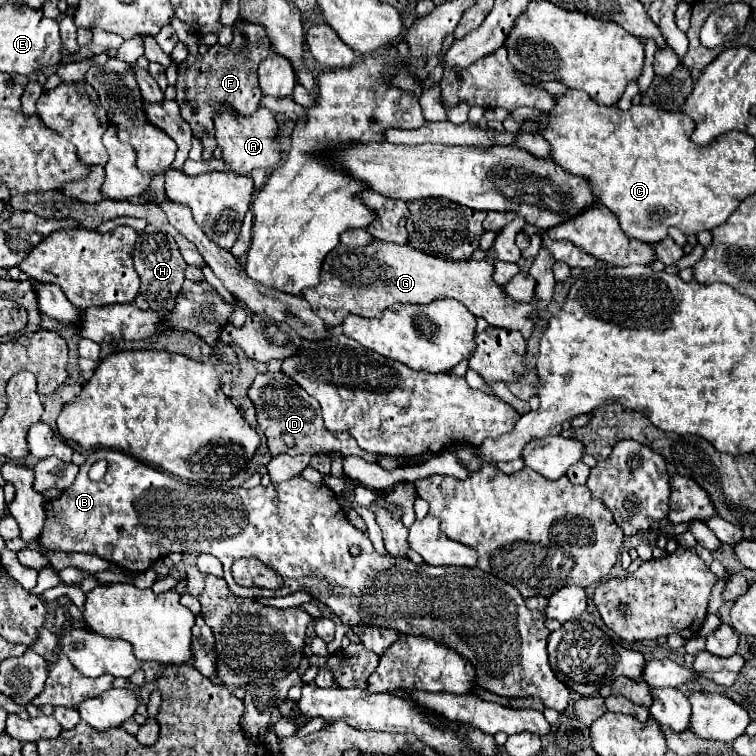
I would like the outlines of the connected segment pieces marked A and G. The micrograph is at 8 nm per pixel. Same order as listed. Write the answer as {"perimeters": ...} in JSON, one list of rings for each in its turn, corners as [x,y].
{"perimeters":[[[[259,108],[259,112],[251,116],[217,116],[215,138],[227,168],[235,174],[249,176],[253,168],[275,168],[281,162],[281,146],[277,140],[279,124],[267,108]]],[[[379,240],[365,248],[338,244],[324,259],[321,282],[315,288],[303,290],[301,294],[327,328],[341,326],[349,314],[379,318],[393,304],[427,306],[439,298],[453,298],[465,304],[471,314],[485,318],[489,326],[519,330],[527,340],[535,326],[531,314],[537,310],[535,302],[523,304],[509,298],[503,286],[493,280],[493,262],[485,258],[455,262],[429,256],[411,248],[409,244],[397,246],[393,242]]]]}

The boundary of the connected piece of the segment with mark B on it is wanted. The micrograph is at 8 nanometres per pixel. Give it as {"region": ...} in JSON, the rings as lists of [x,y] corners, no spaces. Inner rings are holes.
{"region":[[[97,450],[97,452],[93,452],[93,454],[87,456],[85,464],[81,466],[81,472],[79,472],[77,480],[75,480],[75,482],[73,482],[59,498],[43,502],[43,508],[45,508],[45,516],[47,516],[47,518],[45,518],[45,526],[43,526],[41,534],[39,534],[39,544],[41,544],[41,548],[45,548],[45,550],[49,550],[49,552],[55,552],[55,550],[57,550],[57,552],[65,552],[65,554],[71,554],[71,552],[89,552],[89,554],[97,554],[99,558],[103,558],[103,560],[107,560],[107,562],[111,562],[111,564],[117,564],[117,566],[121,566],[121,568],[125,568],[125,570],[129,570],[129,572],[133,572],[133,574],[135,574],[135,572],[137,572],[137,574],[139,574],[139,572],[145,572],[147,568],[151,568],[151,564],[153,564],[155,560],[167,556],[167,554],[171,554],[171,552],[183,552],[183,554],[185,554],[185,552],[195,552],[195,554],[205,552],[205,554],[211,554],[211,556],[215,556],[215,558],[221,560],[223,570],[225,570],[225,582],[229,584],[229,588],[231,588],[231,592],[233,592],[235,596],[243,596],[243,598],[267,596],[267,598],[269,598],[269,596],[287,596],[287,594],[293,594],[293,592],[307,592],[307,594],[311,594],[317,602],[329,606],[329,608],[341,618],[341,622],[347,624],[355,634],[359,634],[359,628],[361,628],[361,626],[391,628],[391,630],[395,630],[395,632],[399,632],[399,634],[407,634],[407,636],[425,636],[425,638],[431,638],[431,640],[435,640],[435,642],[439,642],[439,644],[445,644],[445,646],[453,648],[455,652],[459,652],[461,656],[465,656],[465,658],[477,668],[477,684],[483,686],[485,690],[493,692],[493,694],[507,696],[507,698],[539,696],[539,698],[543,700],[545,708],[553,708],[553,710],[557,710],[557,712],[563,712],[563,710],[569,706],[569,702],[571,702],[571,692],[569,692],[569,688],[567,688],[563,682],[559,682],[559,680],[555,678],[555,674],[553,674],[553,670],[551,670],[551,666],[549,666],[549,660],[547,660],[547,636],[549,636],[549,630],[545,628],[545,614],[539,612],[539,610],[535,610],[535,612],[529,610],[529,608],[525,606],[523,596],[519,594],[519,590],[517,590],[515,586],[511,586],[511,584],[507,584],[507,582],[503,582],[503,580],[499,580],[499,578],[495,578],[495,576],[491,576],[491,574],[487,574],[487,572],[483,572],[483,570],[479,570],[477,566],[475,566],[475,568],[465,568],[465,566],[431,566],[431,564],[427,564],[427,562],[415,564],[415,562],[411,562],[411,560],[405,558],[405,556],[393,556],[393,554],[389,554],[389,552],[379,554],[379,552],[373,548],[373,544],[371,544],[367,532],[361,532],[361,530],[357,530],[353,524],[349,524],[349,520],[347,520],[347,516],[345,516],[345,510],[341,508],[339,500],[335,498],[335,494],[333,494],[325,484],[313,484],[313,482],[303,480],[301,476],[295,476],[295,478],[291,478],[291,480],[287,480],[287,482],[281,482],[281,484],[269,484],[267,488],[257,486],[257,488],[253,488],[253,490],[243,490],[243,488],[227,488],[227,490],[217,488],[217,490],[215,490],[215,488],[205,488],[205,486],[189,484],[189,482],[185,482],[185,480],[181,480],[181,478],[177,478],[177,476],[169,476],[169,474],[165,474],[165,472],[159,472],[159,470],[155,470],[155,468],[151,468],[151,466],[139,462],[137,458],[131,458],[131,456],[123,454],[123,452],[115,452],[115,450]],[[101,458],[107,460],[107,464],[109,464],[109,468],[107,468],[107,472],[105,472],[105,478],[99,480],[99,482],[91,482],[89,476],[87,476],[87,472],[89,472],[91,464],[97,462],[97,460],[101,460]],[[273,498],[279,498],[279,504],[273,504]],[[353,544],[361,546],[361,550],[363,550],[361,556],[357,556],[357,558],[349,556],[349,546],[353,546]],[[237,558],[259,558],[261,562],[265,562],[267,566],[275,568],[275,570],[285,578],[285,586],[283,586],[281,590],[267,590],[267,588],[243,588],[243,586],[235,584],[235,580],[233,580],[233,576],[231,576],[231,564],[233,564],[233,560],[237,560]]]}

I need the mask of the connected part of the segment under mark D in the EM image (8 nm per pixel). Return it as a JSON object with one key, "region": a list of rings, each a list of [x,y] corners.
{"region":[[[277,370],[277,372],[257,374],[253,386],[249,388],[249,398],[253,400],[253,404],[257,408],[259,428],[263,430],[263,434],[267,438],[269,452],[273,456],[277,456],[277,454],[297,456],[297,454],[303,454],[303,452],[307,452],[307,454],[341,452],[343,456],[359,456],[367,462],[377,462],[377,456],[363,452],[355,444],[355,438],[351,434],[329,432],[323,424],[319,402],[315,398],[311,398],[309,394],[305,394],[303,388],[299,388],[291,378],[283,376],[283,372]]]}

